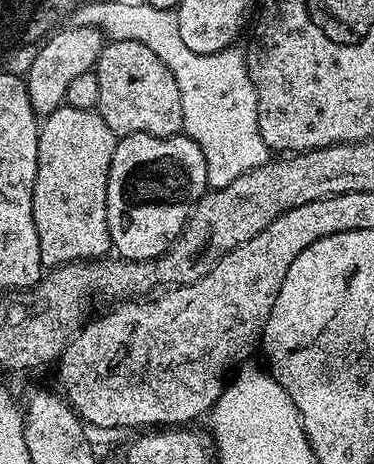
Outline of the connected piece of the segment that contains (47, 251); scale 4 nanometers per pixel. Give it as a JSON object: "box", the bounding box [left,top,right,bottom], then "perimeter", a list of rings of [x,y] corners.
{"box":[32,104,119,267],"perimeter":[[[63,104],[51,114],[45,115],[38,132],[38,167],[32,196],[32,212],[36,236],[40,240],[43,267],[64,266],[68,262],[93,260],[111,253],[106,219],[106,193],[112,156],[118,144],[119,139],[112,132],[112,128],[104,124],[97,109],[81,110]]]}

